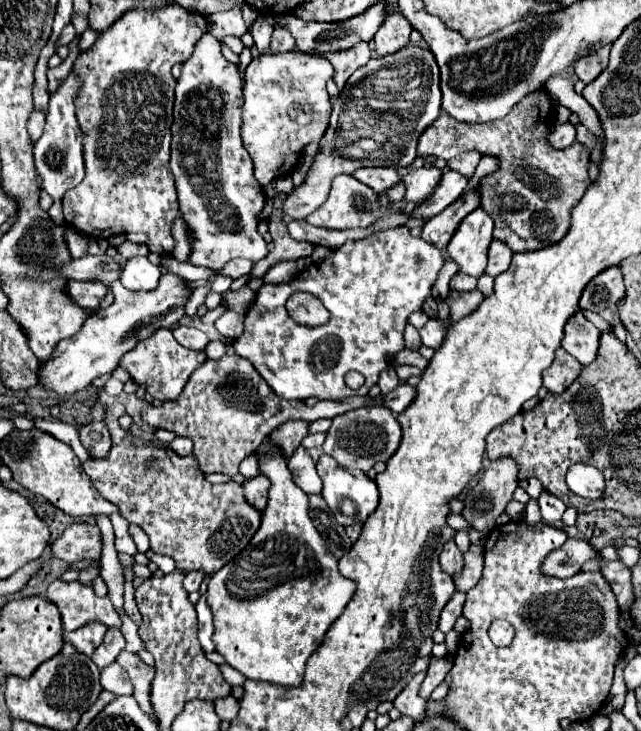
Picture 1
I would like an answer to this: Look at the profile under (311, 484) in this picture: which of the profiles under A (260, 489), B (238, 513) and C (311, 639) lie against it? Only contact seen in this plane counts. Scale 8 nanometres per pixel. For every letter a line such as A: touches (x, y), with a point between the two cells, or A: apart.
A: apart
B: apart
C: touches (293, 480)

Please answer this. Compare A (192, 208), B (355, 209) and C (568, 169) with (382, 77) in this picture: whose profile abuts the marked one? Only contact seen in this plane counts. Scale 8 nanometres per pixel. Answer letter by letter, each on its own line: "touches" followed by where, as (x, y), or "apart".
A: apart
B: touches (328, 192)
C: touches (426, 129)

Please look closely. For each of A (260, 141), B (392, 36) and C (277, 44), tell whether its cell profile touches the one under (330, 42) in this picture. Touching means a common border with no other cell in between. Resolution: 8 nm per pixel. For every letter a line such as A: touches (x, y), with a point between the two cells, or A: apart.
A: touches (305, 52)
B: touches (378, 27)
C: touches (293, 38)

